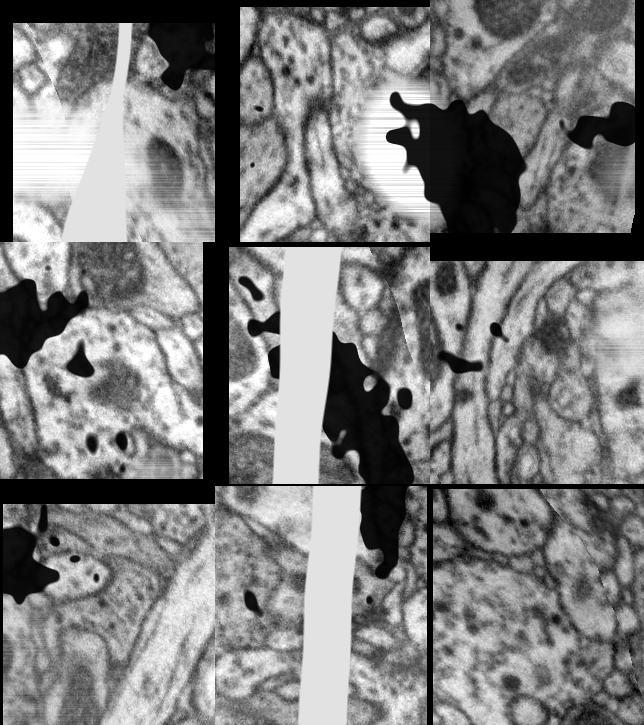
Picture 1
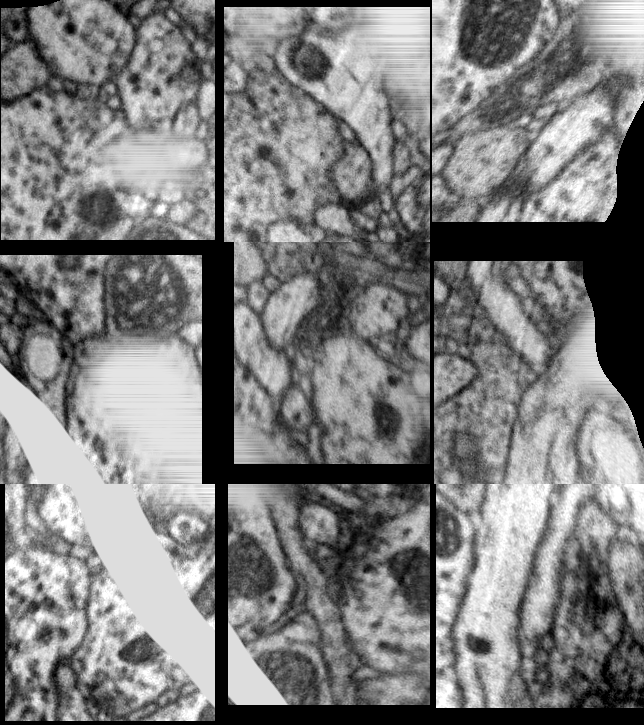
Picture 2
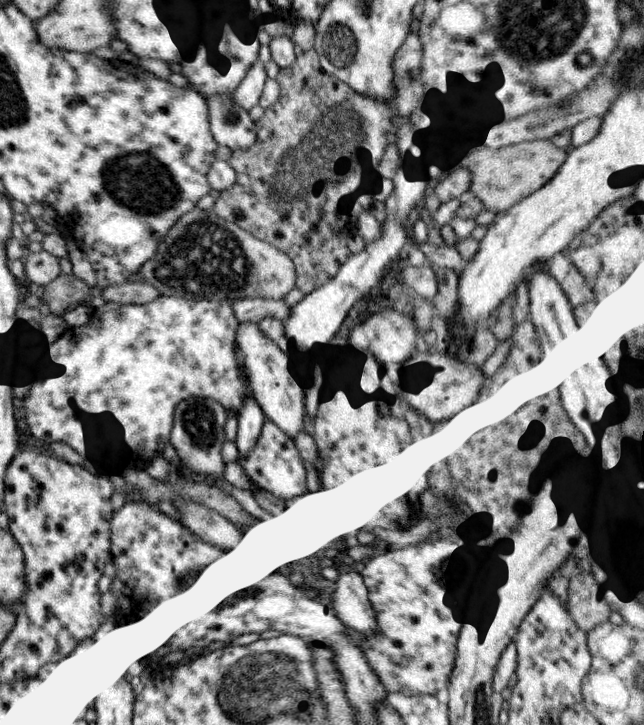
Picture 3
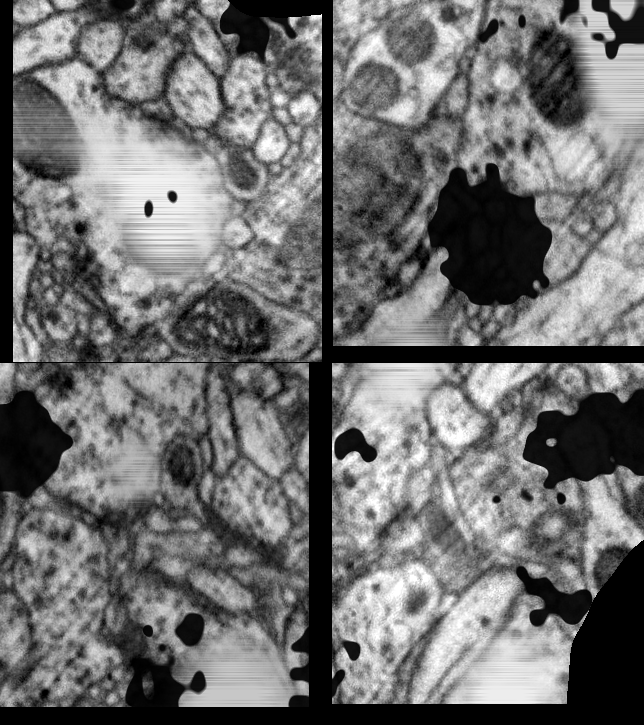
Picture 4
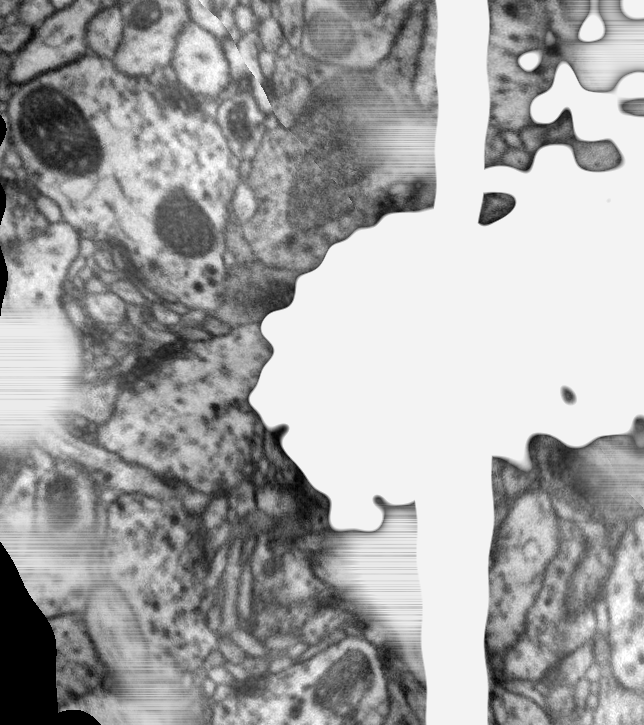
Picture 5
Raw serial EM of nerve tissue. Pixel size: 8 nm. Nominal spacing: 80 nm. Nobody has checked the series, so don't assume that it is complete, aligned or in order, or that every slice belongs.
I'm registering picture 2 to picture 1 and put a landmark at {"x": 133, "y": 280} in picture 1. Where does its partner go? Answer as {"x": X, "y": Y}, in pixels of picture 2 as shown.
{"x": 168, "y": 295}

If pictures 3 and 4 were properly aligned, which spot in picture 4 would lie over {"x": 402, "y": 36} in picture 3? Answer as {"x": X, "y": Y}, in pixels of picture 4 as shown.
{"x": 453, "y": 82}

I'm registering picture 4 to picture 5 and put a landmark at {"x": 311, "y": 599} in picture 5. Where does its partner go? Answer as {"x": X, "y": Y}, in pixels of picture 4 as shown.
{"x": 213, "y": 626}

